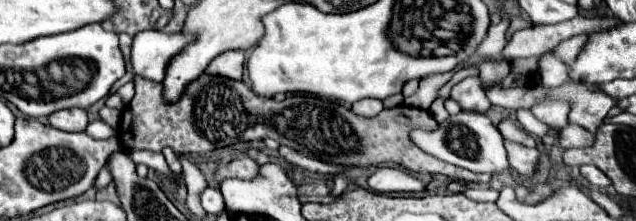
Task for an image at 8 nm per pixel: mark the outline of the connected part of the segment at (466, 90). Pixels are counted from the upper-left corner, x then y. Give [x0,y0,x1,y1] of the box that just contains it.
[450,77,490,113]

